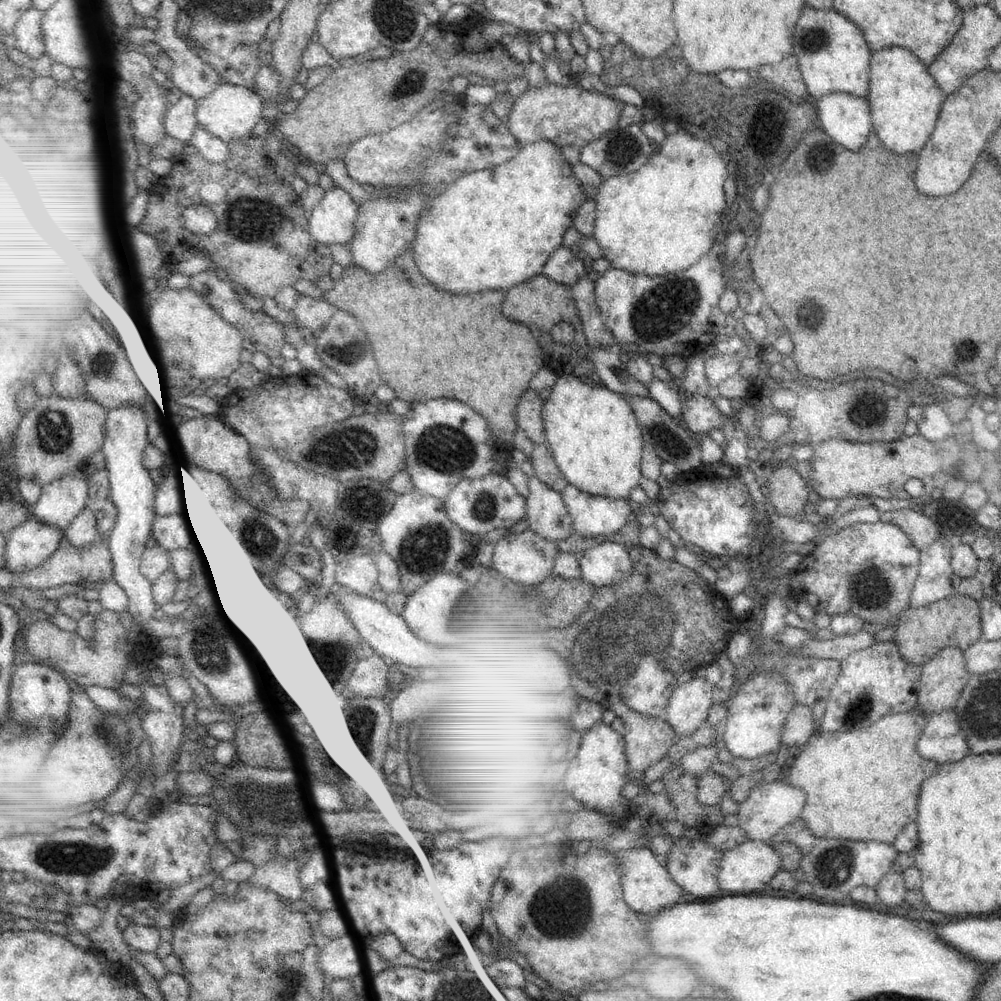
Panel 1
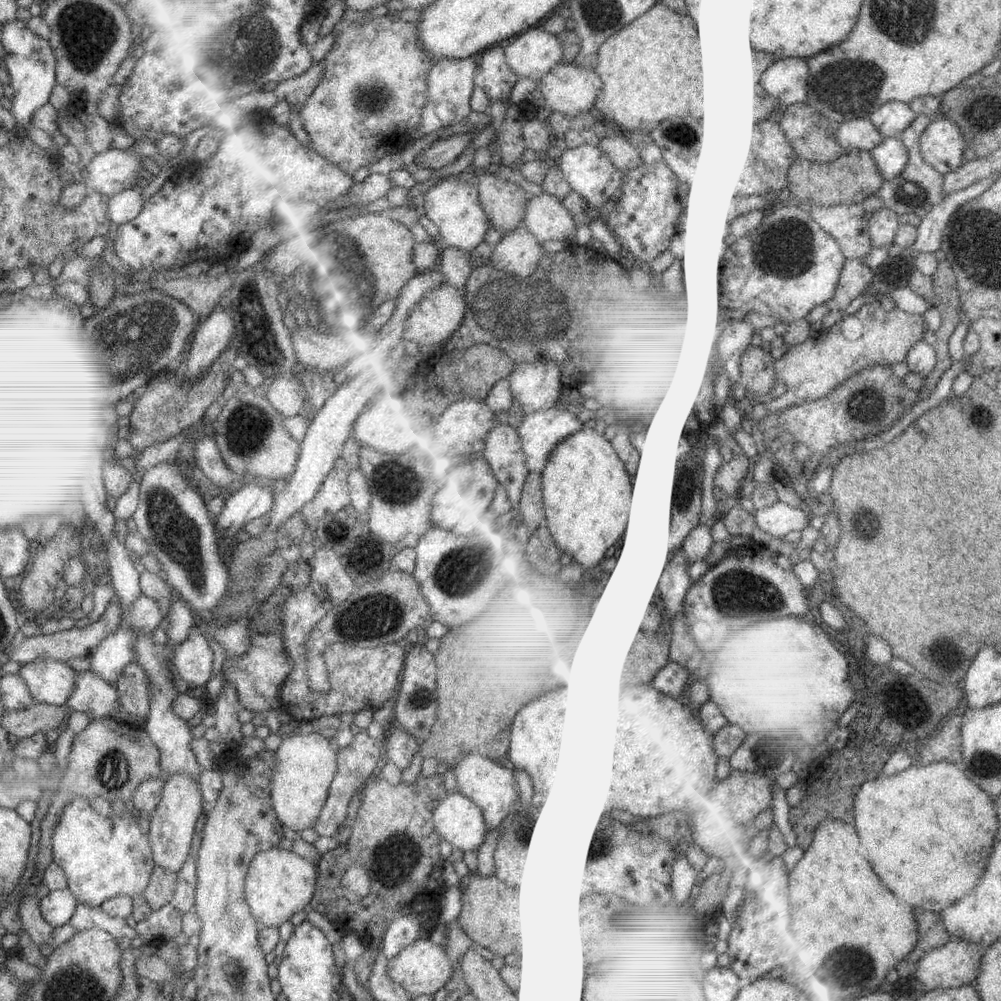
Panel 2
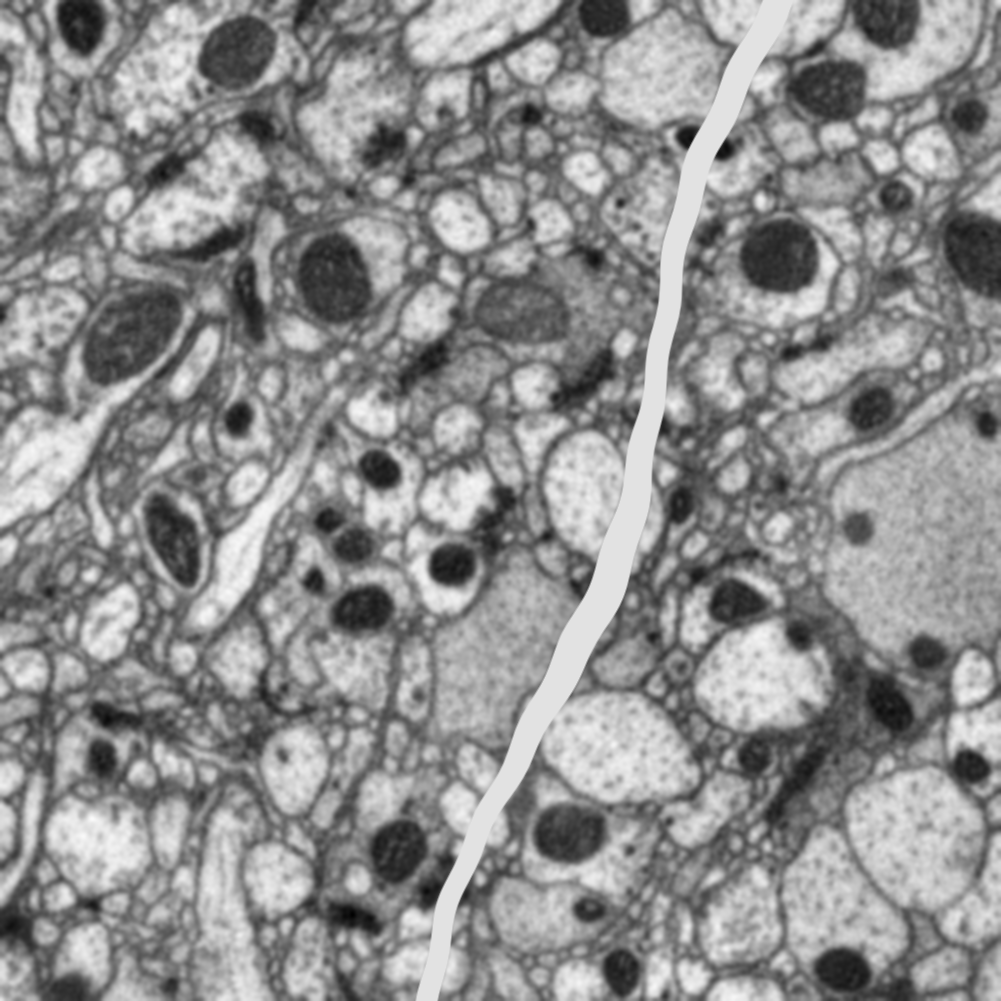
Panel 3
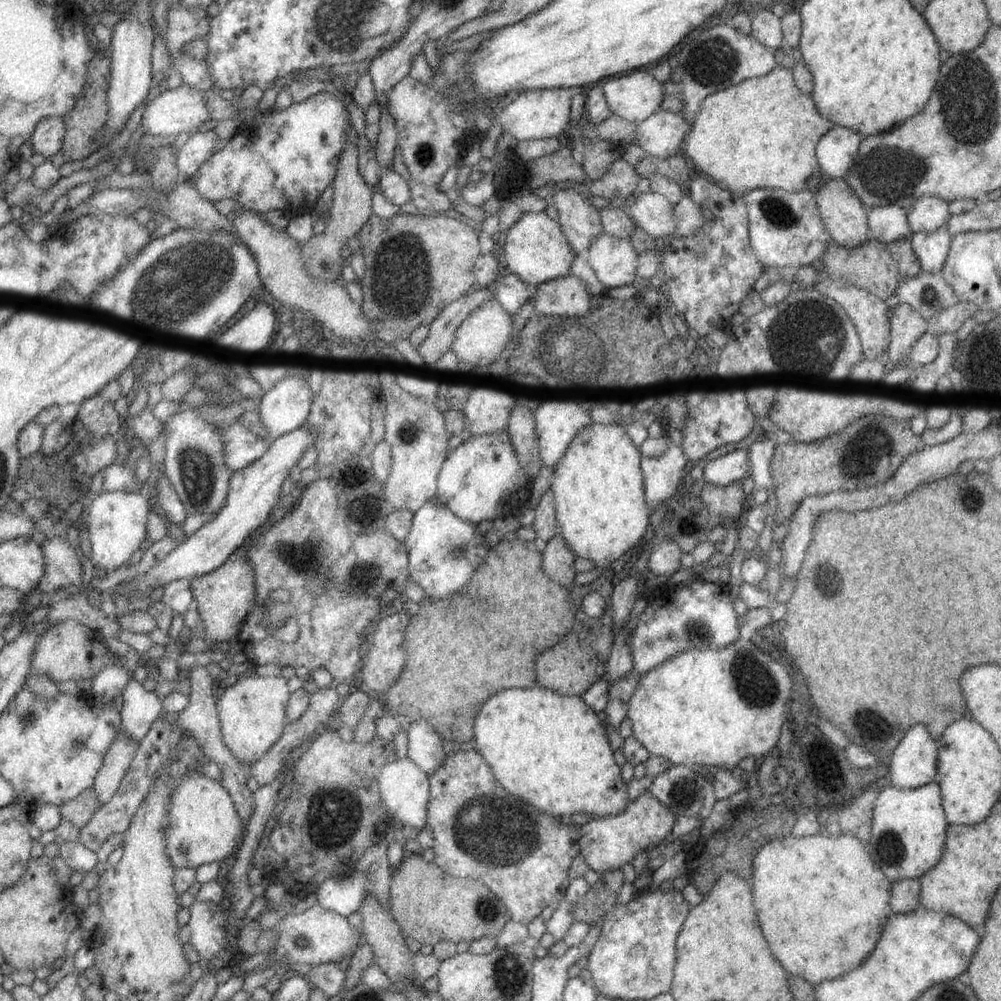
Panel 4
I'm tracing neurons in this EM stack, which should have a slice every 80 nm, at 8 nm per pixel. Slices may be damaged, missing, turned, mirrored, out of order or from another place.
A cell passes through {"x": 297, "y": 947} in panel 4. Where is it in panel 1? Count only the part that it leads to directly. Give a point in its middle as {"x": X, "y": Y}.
{"x": 229, "y": 113}

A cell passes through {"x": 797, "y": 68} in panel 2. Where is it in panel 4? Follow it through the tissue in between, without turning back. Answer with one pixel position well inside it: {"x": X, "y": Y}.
{"x": 836, "y": 152}

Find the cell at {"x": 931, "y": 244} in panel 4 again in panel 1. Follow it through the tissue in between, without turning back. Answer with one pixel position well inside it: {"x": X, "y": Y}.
{"x": 995, "y": 622}

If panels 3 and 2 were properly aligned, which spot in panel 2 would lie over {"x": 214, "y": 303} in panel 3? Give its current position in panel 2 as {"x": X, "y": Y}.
{"x": 215, "y": 311}

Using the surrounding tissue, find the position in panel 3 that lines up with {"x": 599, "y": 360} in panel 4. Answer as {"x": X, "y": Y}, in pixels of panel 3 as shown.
{"x": 550, "y": 314}

